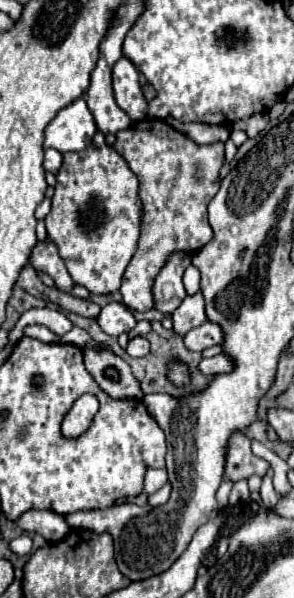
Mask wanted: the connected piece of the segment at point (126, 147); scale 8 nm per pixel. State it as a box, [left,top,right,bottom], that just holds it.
[114,117,224,311]

